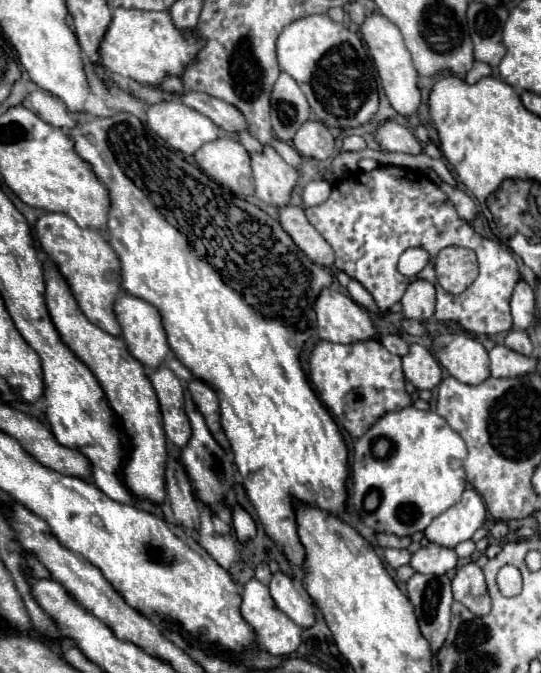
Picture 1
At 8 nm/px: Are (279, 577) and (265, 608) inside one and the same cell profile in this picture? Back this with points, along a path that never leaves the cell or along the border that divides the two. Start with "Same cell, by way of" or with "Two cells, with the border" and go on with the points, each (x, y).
Two cells, with the border (269, 585), (270, 594), (276, 606), (303, 629)

